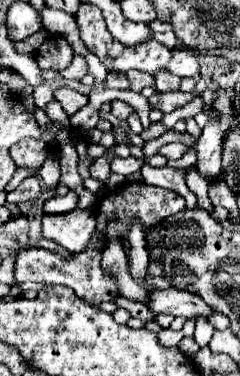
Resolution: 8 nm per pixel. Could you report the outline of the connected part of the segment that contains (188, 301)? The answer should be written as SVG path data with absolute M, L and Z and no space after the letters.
M170 287L170 289L156 289L156 291L148 291L148 299L146 299L146 307L154 313L172 313L172 315L180 315L184 319L194 319L196 315L210 315L210 307L202 301L202 297Z

